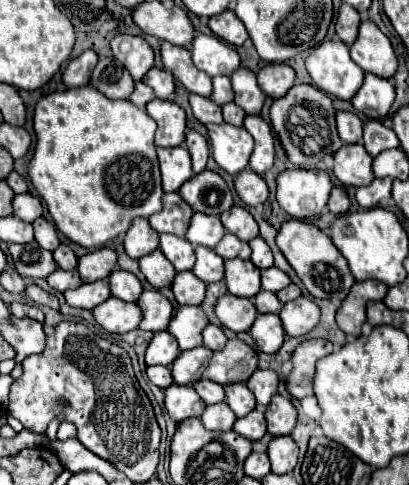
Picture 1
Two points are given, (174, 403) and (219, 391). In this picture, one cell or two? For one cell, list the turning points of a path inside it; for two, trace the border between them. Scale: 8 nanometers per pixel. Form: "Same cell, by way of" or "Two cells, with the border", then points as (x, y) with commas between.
Two cells, with the border (194, 385), (197, 394), (199, 394), (200, 396), (200, 399), (203, 399), (204, 405), (206, 405)

